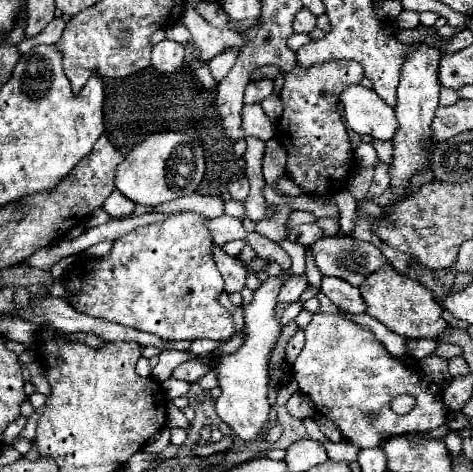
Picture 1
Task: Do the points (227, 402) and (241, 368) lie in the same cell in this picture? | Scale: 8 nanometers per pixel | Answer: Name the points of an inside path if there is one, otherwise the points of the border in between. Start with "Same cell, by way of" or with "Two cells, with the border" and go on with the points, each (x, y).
Same cell, by way of (230, 385)

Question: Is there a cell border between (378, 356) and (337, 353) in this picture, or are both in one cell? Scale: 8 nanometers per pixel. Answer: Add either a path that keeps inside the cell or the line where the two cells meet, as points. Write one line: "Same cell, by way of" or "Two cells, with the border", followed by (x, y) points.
Same cell, by way of (358, 352)

